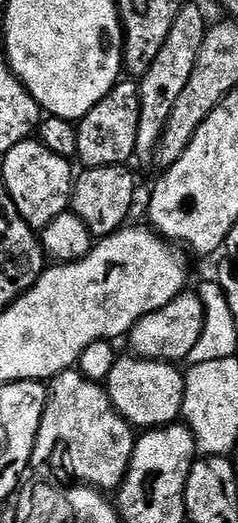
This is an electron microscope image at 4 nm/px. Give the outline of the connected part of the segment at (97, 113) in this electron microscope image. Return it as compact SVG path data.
M124 78L110 90L110 94L106 94L106 98L102 98L102 102L98 102L82 117L76 124L76 137L78 138L78 146L76 147L75 159L81 160L84 168L97 168L98 166L110 166L111 164L129 163L128 159L134 156L136 152L136 139L138 138L138 122L140 121L140 86L135 79Z

